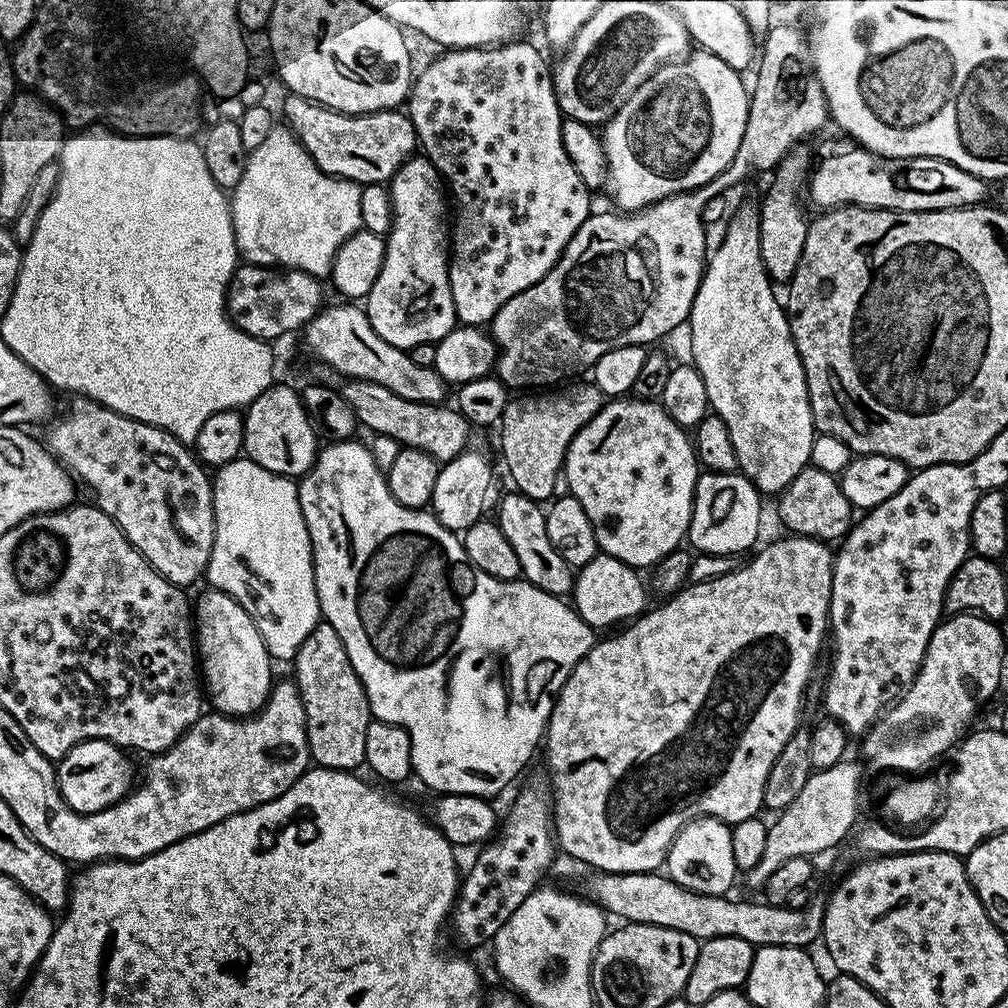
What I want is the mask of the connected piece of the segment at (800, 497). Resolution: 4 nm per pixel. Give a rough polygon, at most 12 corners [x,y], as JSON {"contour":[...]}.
{"contour":[[803,468],[779,493],[787,531],[839,541],[854,520],[839,479]]}

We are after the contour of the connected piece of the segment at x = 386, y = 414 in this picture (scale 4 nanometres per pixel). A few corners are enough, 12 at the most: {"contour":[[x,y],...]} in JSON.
{"contour":[[369,380],[338,391],[361,425],[447,462],[469,447],[468,420]]}

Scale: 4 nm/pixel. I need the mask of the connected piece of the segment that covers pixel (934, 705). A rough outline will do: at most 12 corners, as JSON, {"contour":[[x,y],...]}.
{"contour":[[941,619],[918,674],[866,733],[867,773],[951,753],[1000,688],[1004,636]]}

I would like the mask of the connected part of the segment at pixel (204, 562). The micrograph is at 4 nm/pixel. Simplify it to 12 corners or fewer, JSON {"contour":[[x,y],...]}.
{"contour":[[76,398],[42,436],[154,571],[187,589],[216,537],[185,441]]}

